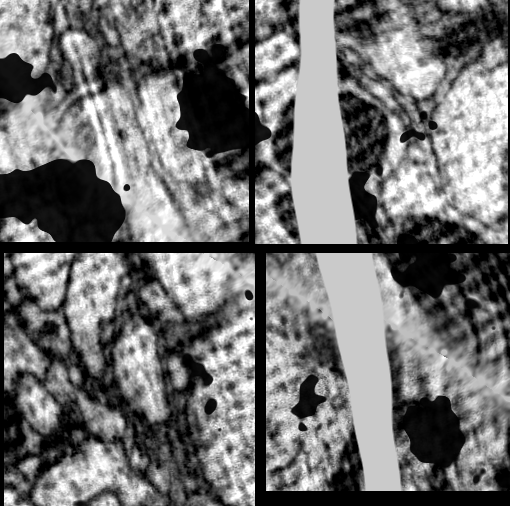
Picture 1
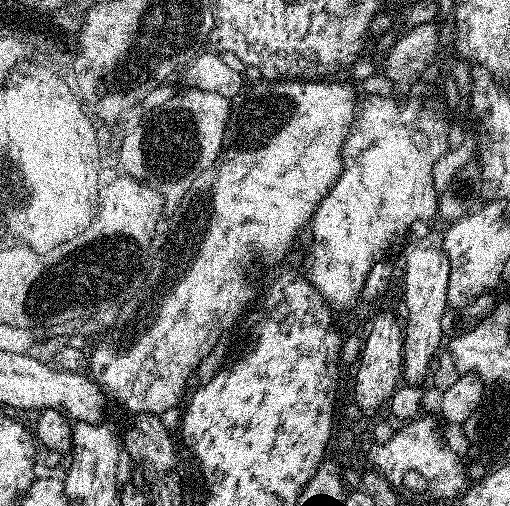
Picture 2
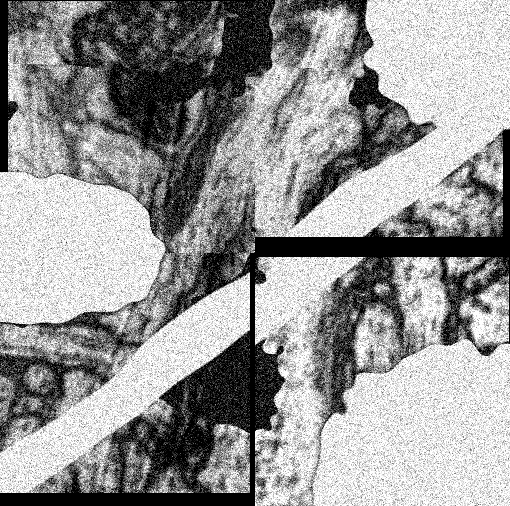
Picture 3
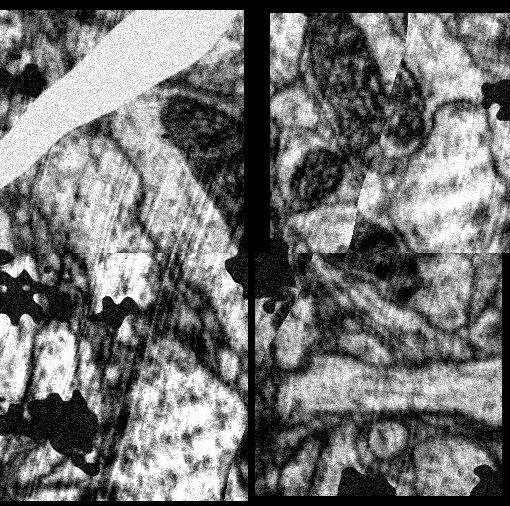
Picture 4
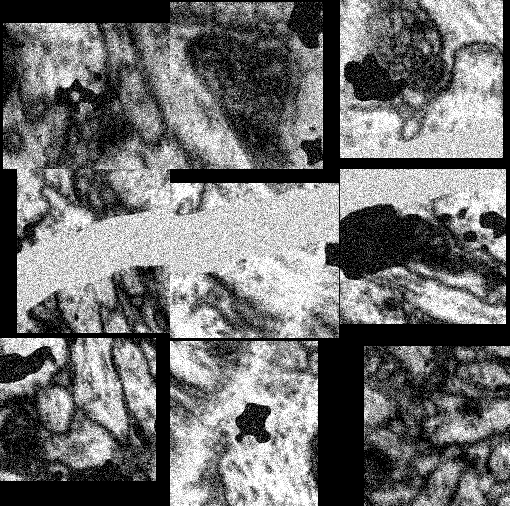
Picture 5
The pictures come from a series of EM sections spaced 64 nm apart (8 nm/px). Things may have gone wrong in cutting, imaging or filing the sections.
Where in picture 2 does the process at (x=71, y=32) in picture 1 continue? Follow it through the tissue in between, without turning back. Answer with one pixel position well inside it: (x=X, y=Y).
(x=411, y=55)

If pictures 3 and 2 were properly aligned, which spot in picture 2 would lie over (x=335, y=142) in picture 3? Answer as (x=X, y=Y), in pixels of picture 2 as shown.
(x=412, y=207)

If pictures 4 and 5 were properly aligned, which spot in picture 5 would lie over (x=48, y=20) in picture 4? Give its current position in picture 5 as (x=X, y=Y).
(x=127, y=42)

